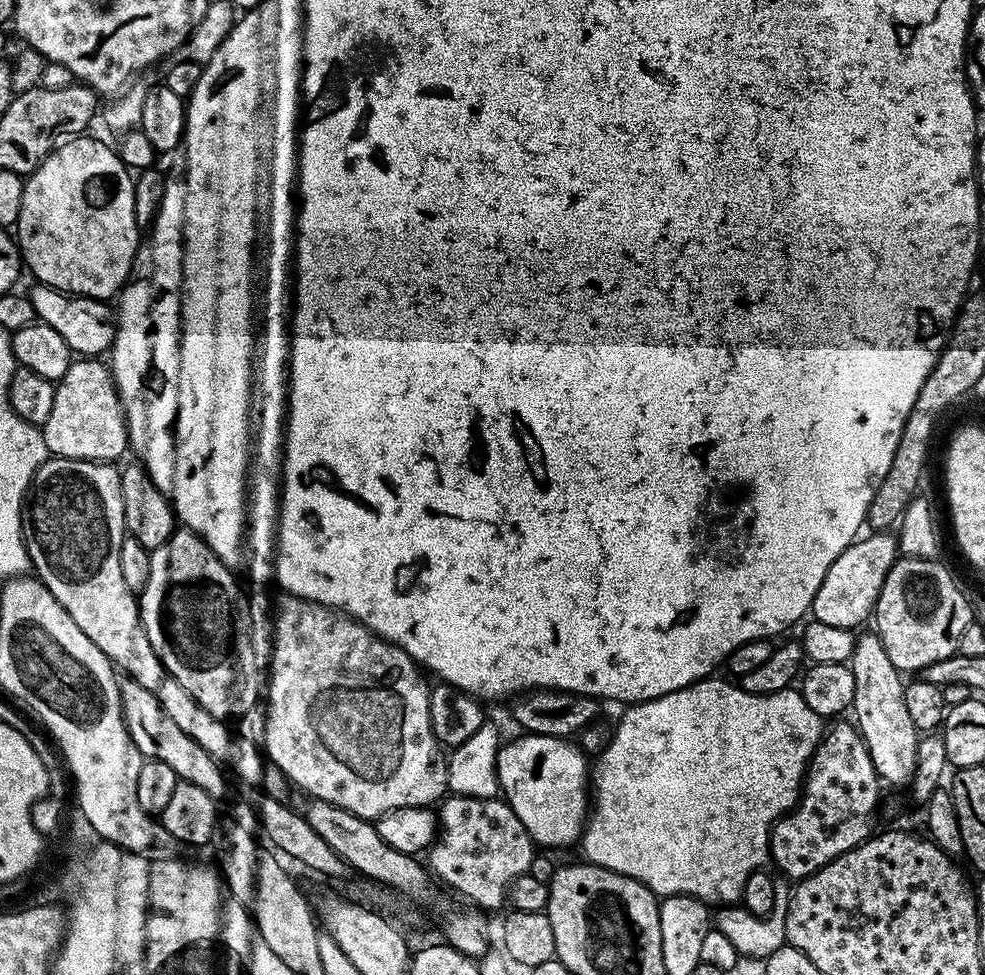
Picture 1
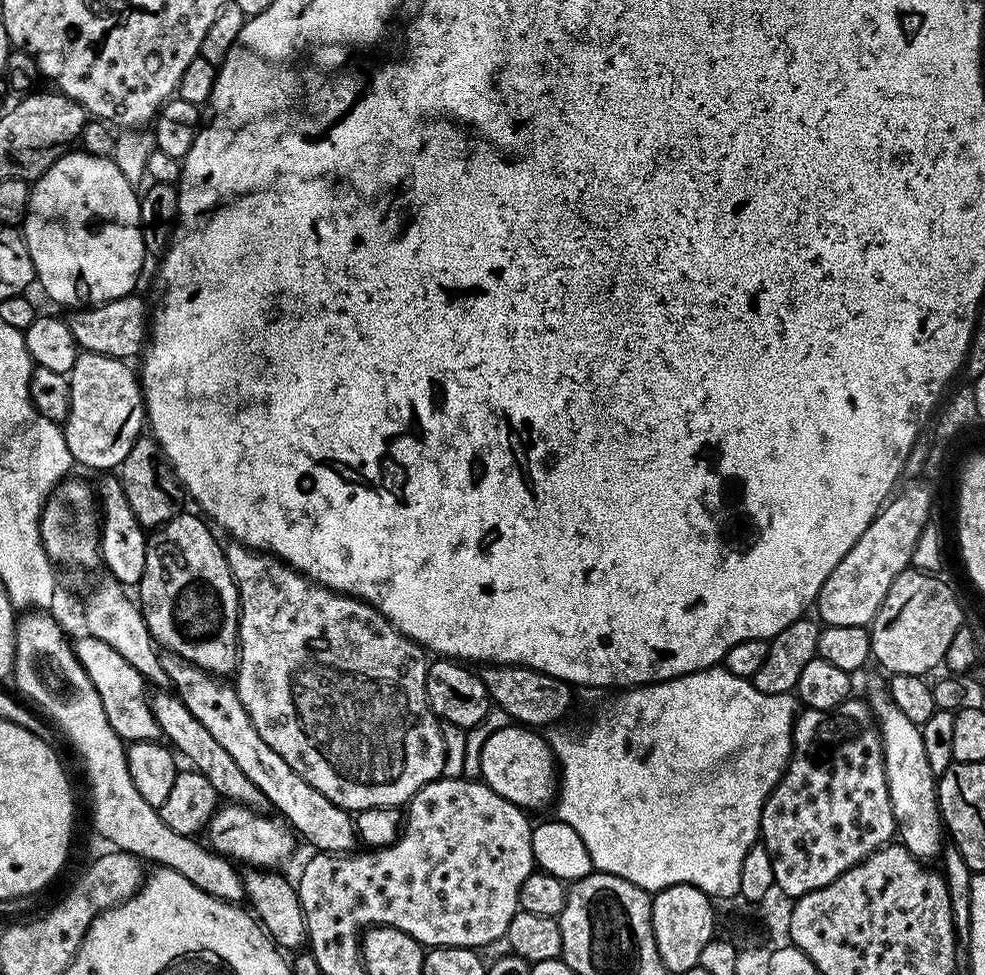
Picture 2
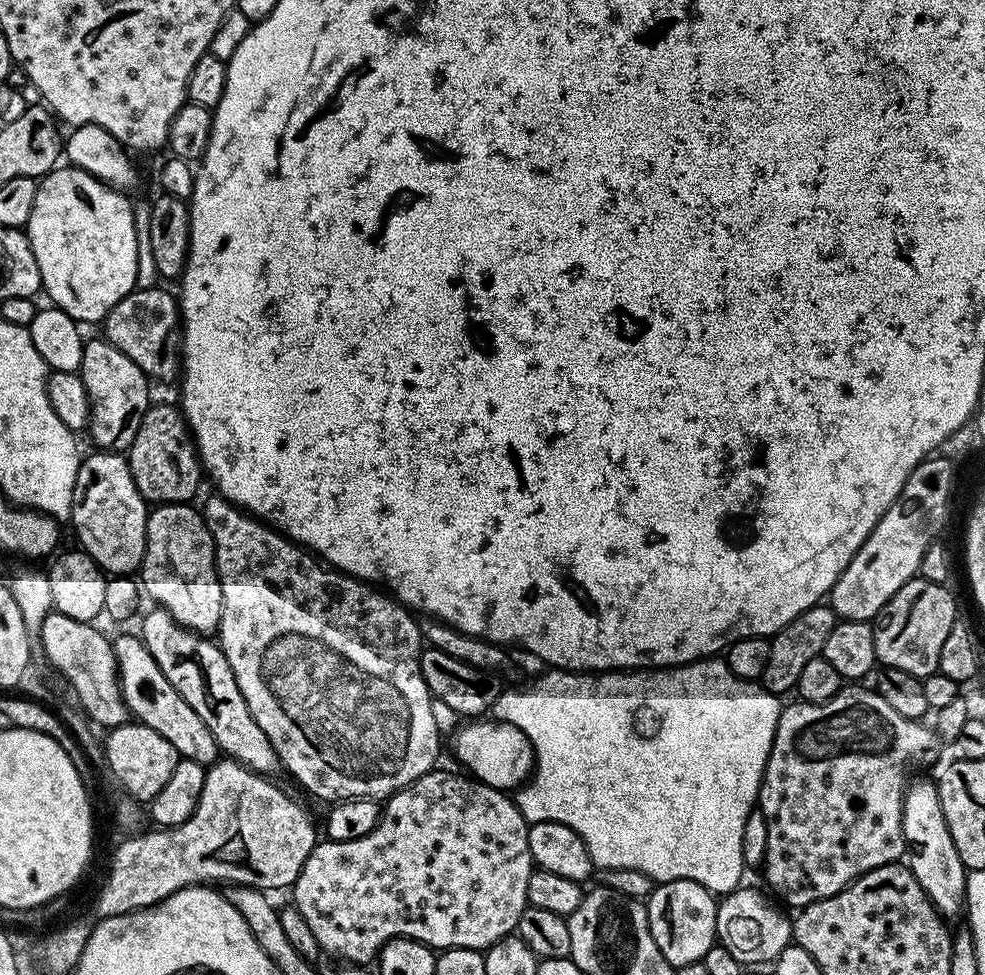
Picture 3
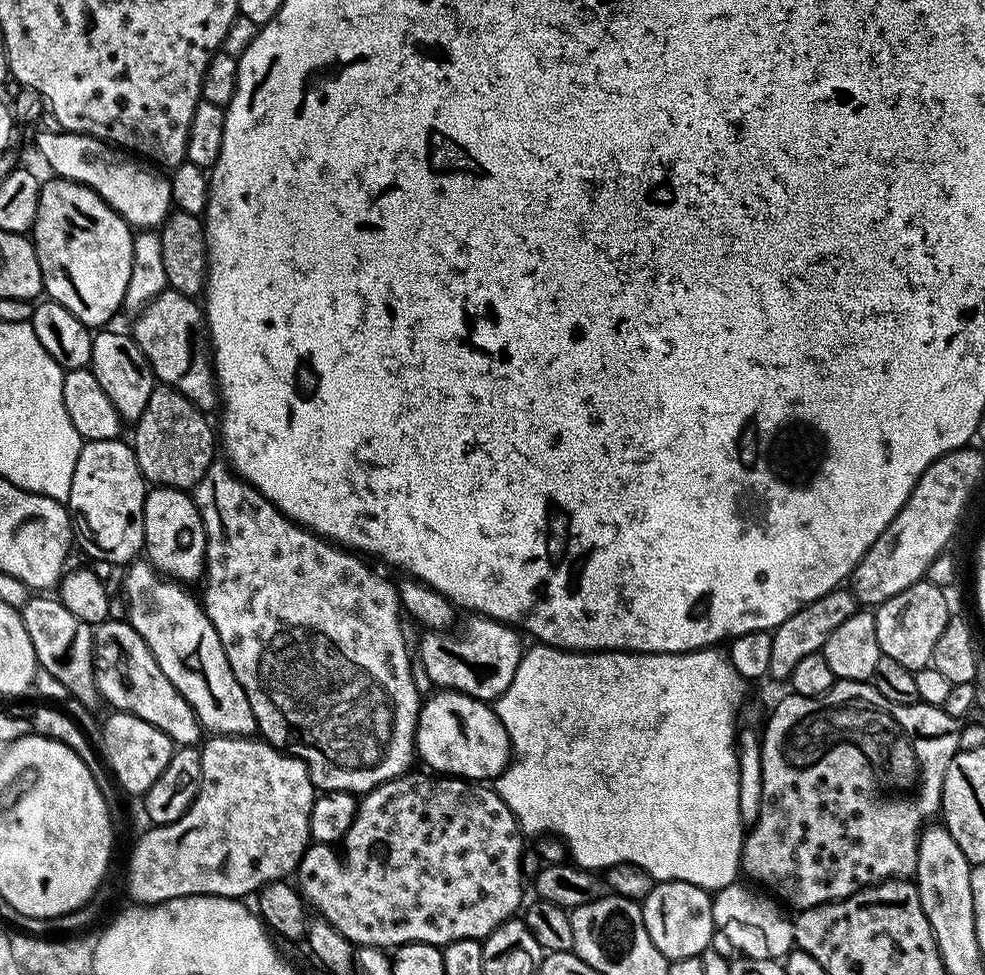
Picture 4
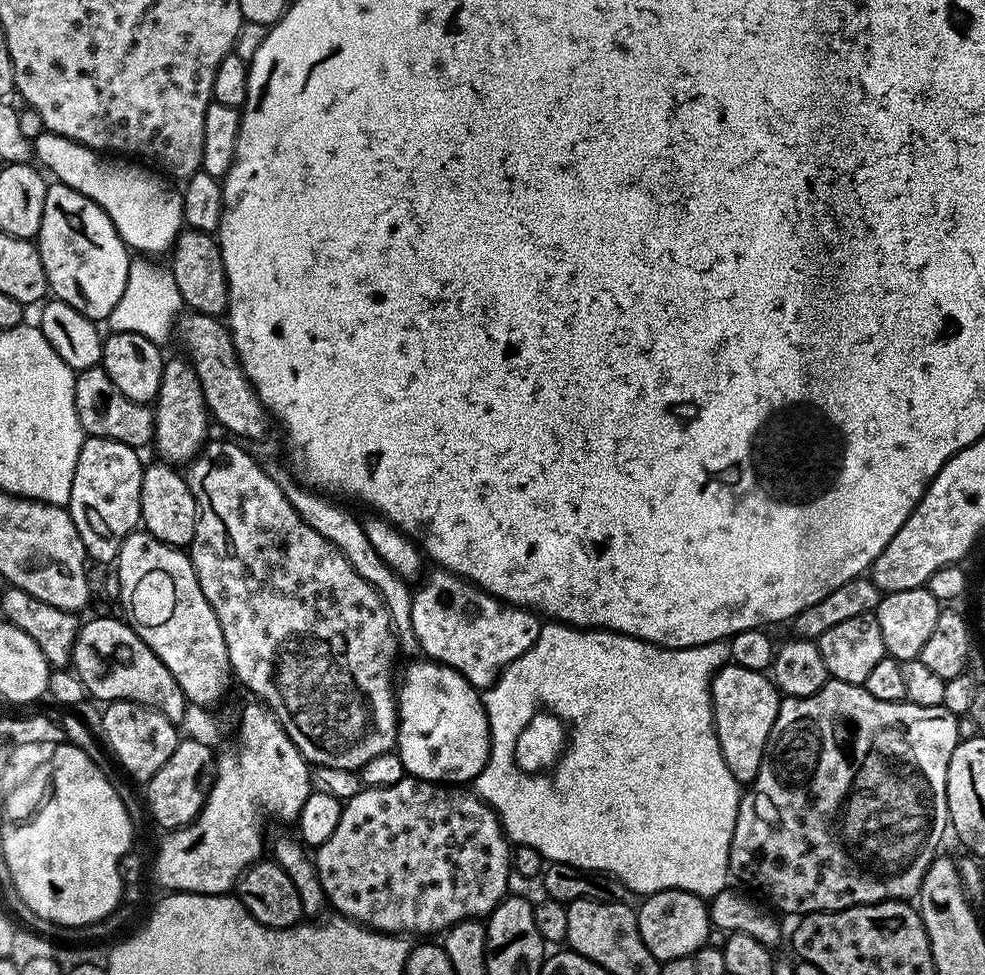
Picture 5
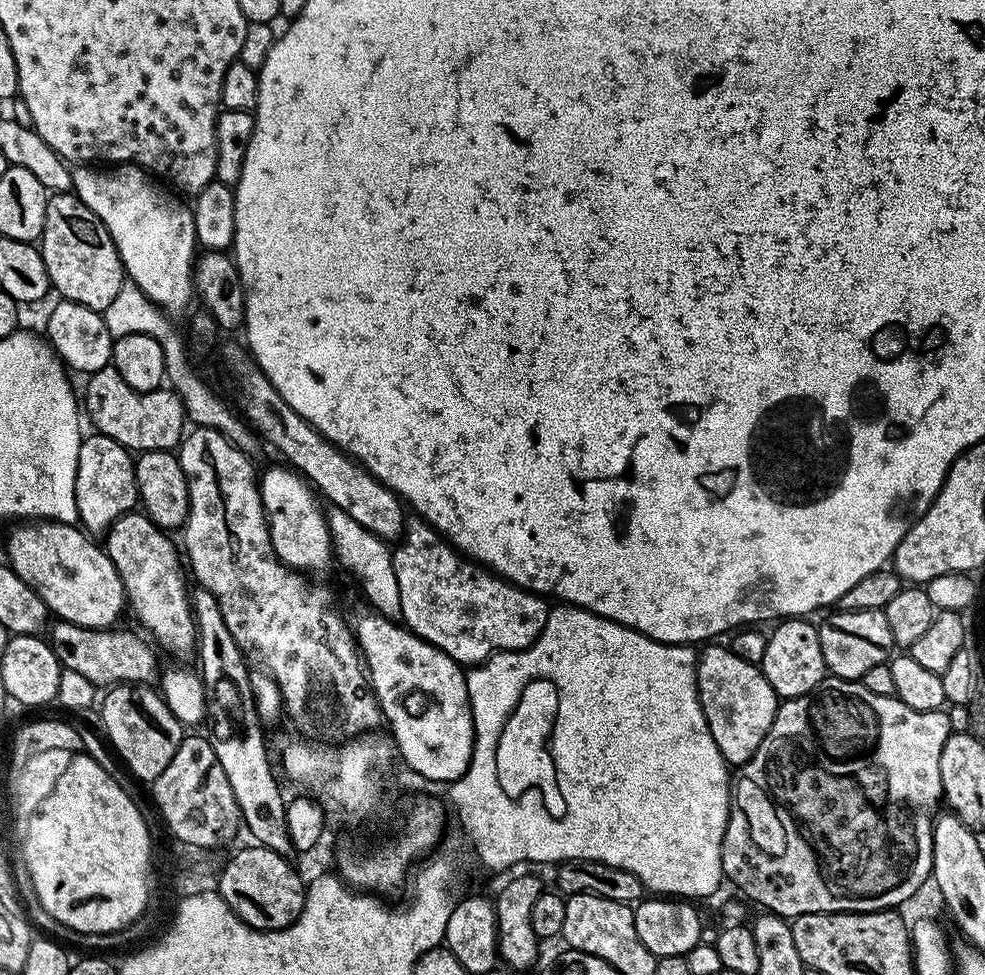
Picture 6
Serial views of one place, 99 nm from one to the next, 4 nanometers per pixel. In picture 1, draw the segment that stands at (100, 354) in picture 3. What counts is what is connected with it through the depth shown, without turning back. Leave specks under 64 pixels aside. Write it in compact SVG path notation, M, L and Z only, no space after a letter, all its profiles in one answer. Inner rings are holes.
M76 358L69 363L66 374L56 384L54 407L50 409L50 418L46 418L42 431L46 446L52 456L116 462L124 451L126 453L129 451L128 423L124 417L124 408L120 405L116 383L112 381L111 367L103 359Z

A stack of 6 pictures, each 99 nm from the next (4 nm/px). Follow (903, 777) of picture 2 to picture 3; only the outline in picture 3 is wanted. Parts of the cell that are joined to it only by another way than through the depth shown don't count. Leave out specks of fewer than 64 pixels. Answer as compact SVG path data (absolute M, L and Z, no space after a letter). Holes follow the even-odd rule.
M916 780L904 790L902 806L902 834L906 849L906 867L914 874L918 886L928 895L941 917L961 915L966 904L964 881L966 869L962 858L958 858L958 850L954 846L954 838L950 838L950 826L946 826L946 818L942 814L940 789L937 781Z

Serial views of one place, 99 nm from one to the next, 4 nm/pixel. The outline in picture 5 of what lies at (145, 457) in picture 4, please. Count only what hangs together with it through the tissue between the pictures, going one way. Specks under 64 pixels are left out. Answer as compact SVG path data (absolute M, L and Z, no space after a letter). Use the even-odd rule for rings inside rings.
M169 357L163 366L162 380L159 383L159 394L155 401L155 434L153 436L153 449L156 448L163 463L174 466L187 465L199 455L207 443L208 424L210 414L207 410L201 383L198 382L197 372L191 361L185 357Z

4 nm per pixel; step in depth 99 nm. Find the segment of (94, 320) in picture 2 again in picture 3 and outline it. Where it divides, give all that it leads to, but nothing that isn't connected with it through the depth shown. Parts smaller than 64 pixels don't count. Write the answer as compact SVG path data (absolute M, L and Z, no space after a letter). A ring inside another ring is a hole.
M160 287L136 288L129 296L122 298L122 302L118 302L118 306L114 306L108 311L108 315L102 324L102 327L104 327L104 332L102 332L103 339L109 340L114 346L118 346L118 350L122 350L122 354L126 354L126 358L133 360L144 371L145 376L153 381L172 380L175 376L177 379L182 372L180 305L173 293L171 296L166 289Z

